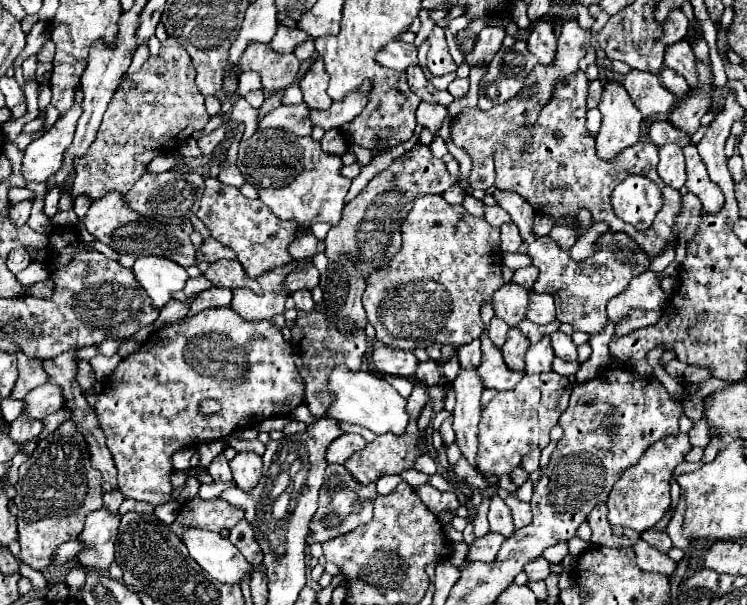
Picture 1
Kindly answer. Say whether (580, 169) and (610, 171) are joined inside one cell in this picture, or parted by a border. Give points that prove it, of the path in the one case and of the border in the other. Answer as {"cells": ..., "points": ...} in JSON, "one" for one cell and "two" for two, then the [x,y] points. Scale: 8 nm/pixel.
{"cells":"one","points":[[595,172]]}

